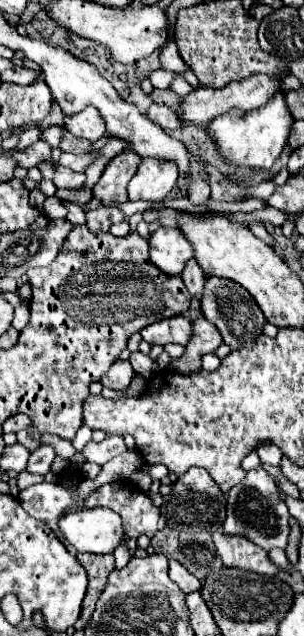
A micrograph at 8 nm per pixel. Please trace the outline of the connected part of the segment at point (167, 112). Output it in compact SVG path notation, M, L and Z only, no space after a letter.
M153 103L153 105L149 107L147 117L149 117L155 125L159 125L159 127L163 127L163 129L175 131L175 129L181 127L181 121L179 121L177 111L171 109L171 107L167 107L167 105L163 105L163 103Z

